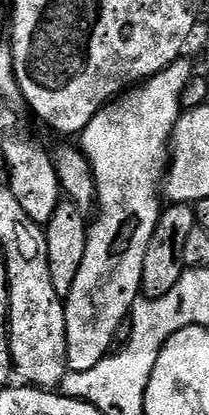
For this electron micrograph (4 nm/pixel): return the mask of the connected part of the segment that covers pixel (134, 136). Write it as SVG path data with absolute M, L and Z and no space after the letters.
M180 57L176 63L169 65L161 73L157 73L151 79L142 80L138 85L130 88L126 93L120 94L118 97L110 100L106 107L101 108L93 117L93 121L89 121L89 125L81 133L81 150L83 156L89 161L89 165L95 174L95 184L97 185L97 211L99 220L90 224L87 232L87 244L85 245L85 261L81 261L81 269L77 273L77 281L73 281L73 289L65 296L65 306L67 309L67 365L73 371L88 371L93 369L93 365L97 365L97 361L104 359L112 350L113 344L116 342L115 335L118 332L118 326L121 325L123 319L128 318L131 313L131 307L135 300L141 295L141 269L145 265L145 249L149 249L149 241L153 237L153 229L157 229L157 221L161 210L161 202L159 203L159 195L161 199L161 188L165 183L165 176L169 166L169 144L171 135L175 132L175 126L181 114L183 106L183 94L185 93L185 85L189 85L193 68L186 63L186 58Z

